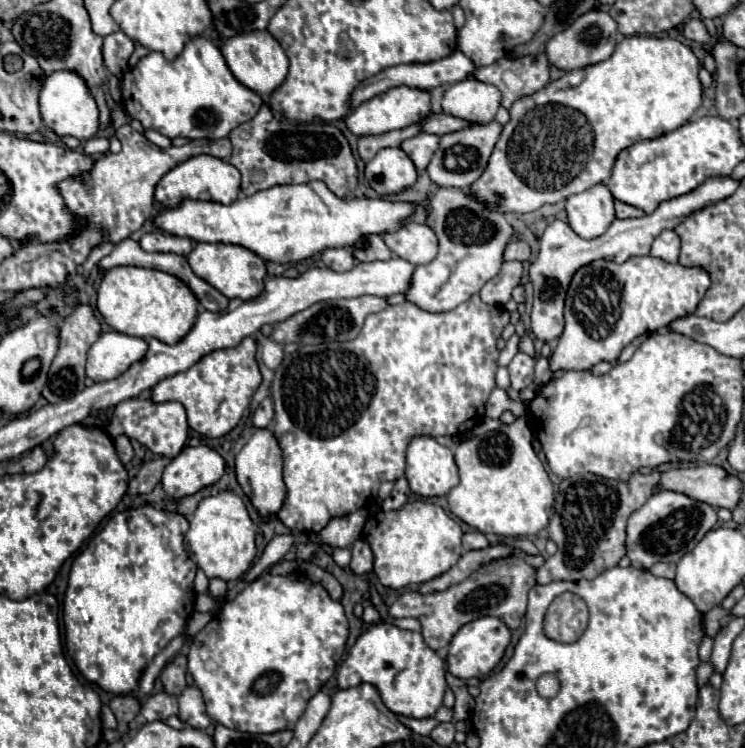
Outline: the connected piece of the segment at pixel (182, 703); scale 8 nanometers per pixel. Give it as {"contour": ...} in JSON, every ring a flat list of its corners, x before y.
{"contour":[[197,685,187,687,179,695,179,719,193,729,207,729,211,725,211,717,205,711,205,703]]}

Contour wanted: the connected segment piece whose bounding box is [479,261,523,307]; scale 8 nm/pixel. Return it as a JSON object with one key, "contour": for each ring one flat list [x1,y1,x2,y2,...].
{"contour":[[505,261,501,271,481,287,479,297,483,299,483,303,503,307,511,299,513,287,521,281,521,273,523,273,521,261]]}

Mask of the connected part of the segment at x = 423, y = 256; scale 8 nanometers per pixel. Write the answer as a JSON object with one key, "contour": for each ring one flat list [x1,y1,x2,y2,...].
{"contour":[[405,221,397,231,383,233,381,237,397,257,415,265,429,263,437,255,437,237,427,225,421,223]]}

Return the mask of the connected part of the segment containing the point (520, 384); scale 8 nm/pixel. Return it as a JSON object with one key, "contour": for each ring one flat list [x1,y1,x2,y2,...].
{"contour":[[517,353,513,357,513,361,509,363,509,373,511,373,511,387,515,391,521,391,533,383,533,367,535,367,533,357,525,353]]}

